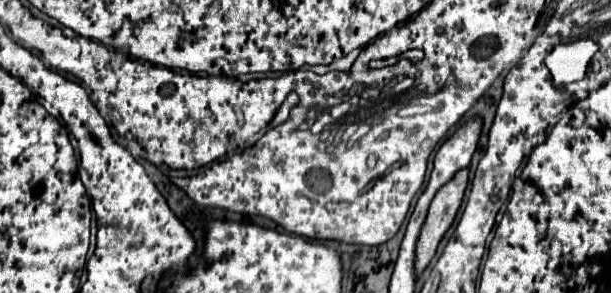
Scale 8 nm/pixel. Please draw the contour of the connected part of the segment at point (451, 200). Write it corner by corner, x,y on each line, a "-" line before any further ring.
467,169
459,171
441,191
437,191
437,195
429,207
427,219
421,227
417,247
415,247
415,275
417,277
427,269
427,265
435,257
439,241
451,227
451,223
461,207
463,193
467,187
467,173
469,173

